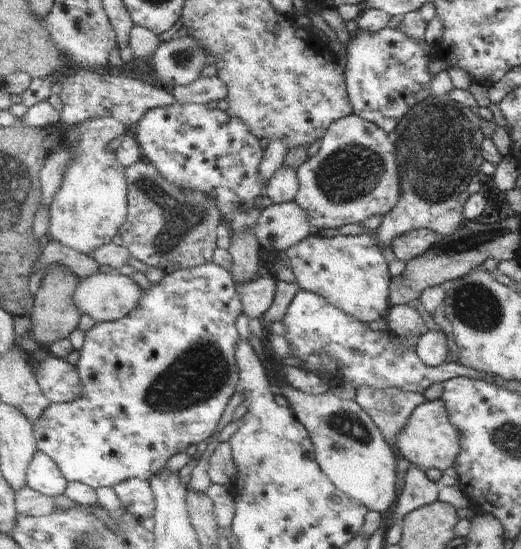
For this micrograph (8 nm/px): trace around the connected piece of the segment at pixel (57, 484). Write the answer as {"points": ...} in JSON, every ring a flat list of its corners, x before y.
{"points":[[37,451,28,470,28,486,54,497,65,495,69,481,59,465,43,451]]}

